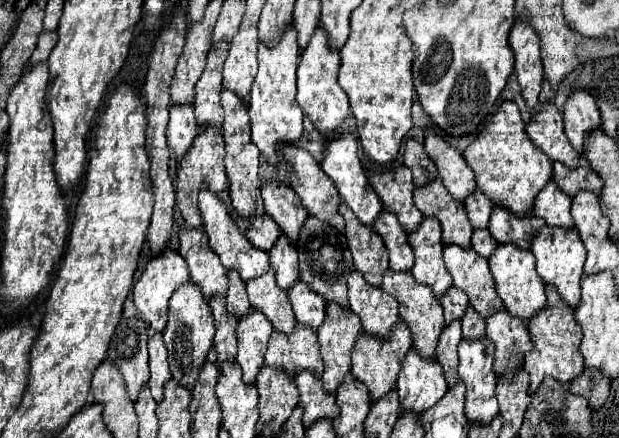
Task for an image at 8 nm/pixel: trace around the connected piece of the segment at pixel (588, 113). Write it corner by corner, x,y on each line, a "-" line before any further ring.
575,89
563,107
563,123
567,139
579,153
583,153
583,145
589,131
601,125
601,115
595,105
595,99
587,91

